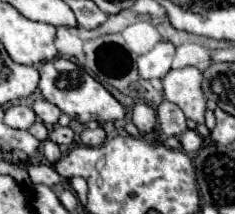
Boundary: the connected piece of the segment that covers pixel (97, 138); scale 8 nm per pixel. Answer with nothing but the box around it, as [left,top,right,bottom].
[82,126,106,146]

